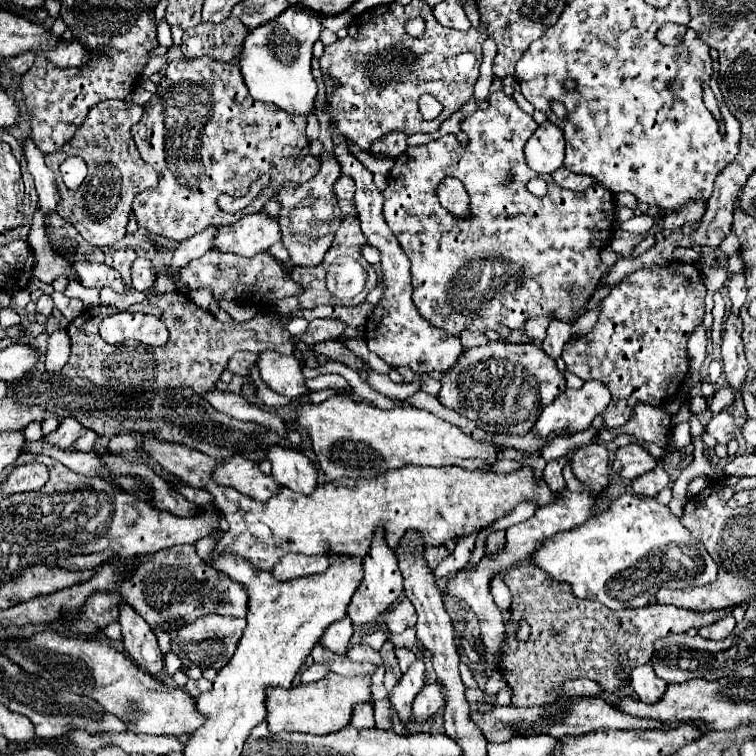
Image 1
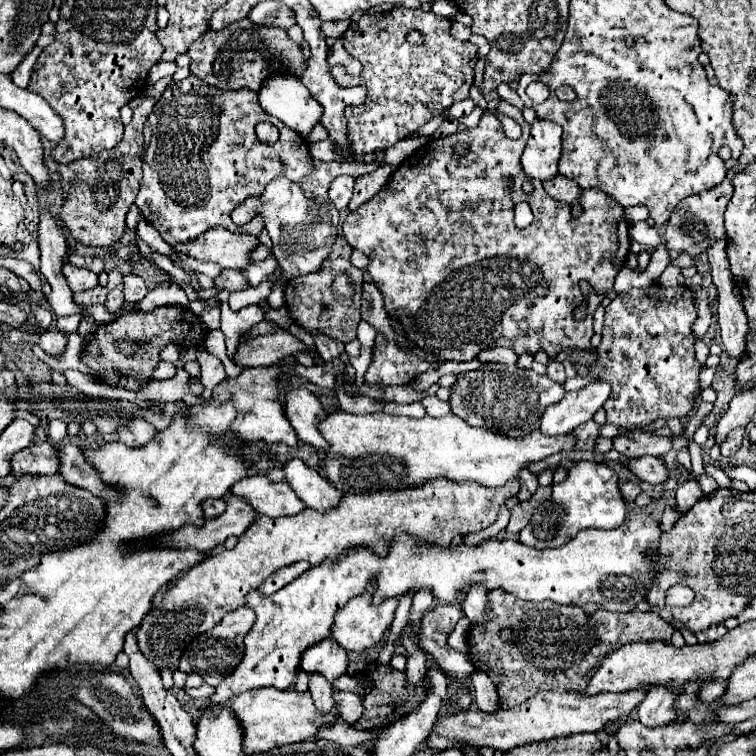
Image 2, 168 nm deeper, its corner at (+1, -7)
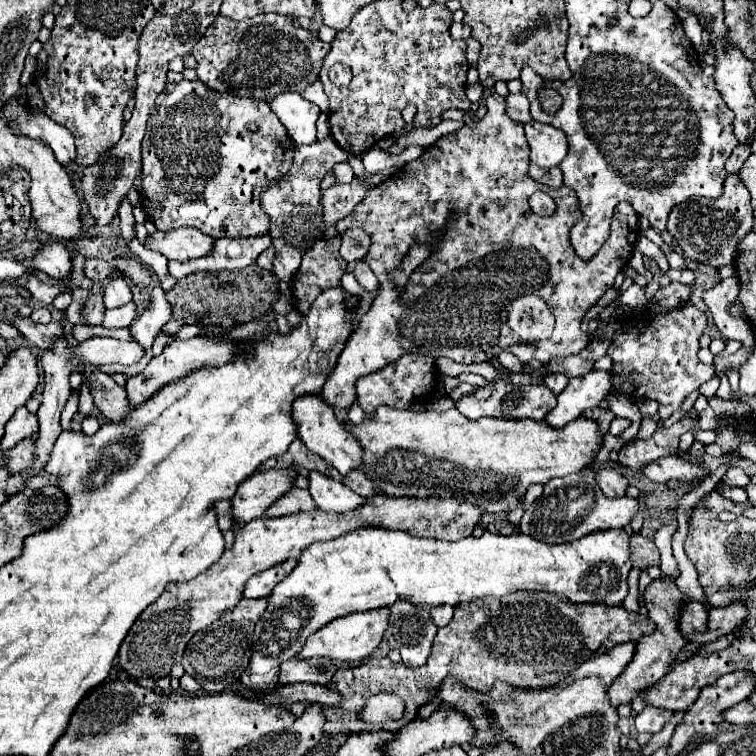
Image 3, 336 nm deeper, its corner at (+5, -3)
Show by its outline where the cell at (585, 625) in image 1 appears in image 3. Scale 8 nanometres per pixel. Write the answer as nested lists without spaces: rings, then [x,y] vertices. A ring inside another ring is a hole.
[[[516,592],[516,594],[508,594],[504,598],[488,596],[488,598],[464,602],[460,606],[456,606],[452,622],[438,630],[440,630],[440,642],[434,642],[432,654],[422,670],[406,668],[402,662],[394,664],[390,658],[370,658],[370,660],[360,662],[358,666],[340,668],[336,672],[336,676],[332,678],[332,682],[328,684],[328,688],[338,690],[342,694],[342,702],[340,702],[340,706],[324,706],[326,718],[328,718],[326,734],[358,732],[358,730],[340,730],[340,708],[352,710],[352,712],[362,712],[370,694],[380,694],[380,692],[392,692],[404,700],[406,708],[404,708],[404,714],[400,719],[385,724],[376,724],[376,730],[397,732],[416,718],[416,712],[420,710],[420,706],[424,706],[438,694],[438,688],[448,674],[460,678],[468,688],[484,692],[484,694],[488,694],[492,690],[496,680],[502,680],[510,686],[524,688],[524,690],[552,688],[552,686],[564,682],[568,678],[568,674],[572,670],[576,670],[584,660],[604,654],[608,648],[612,648],[616,644],[622,644],[628,640],[636,642],[640,636],[652,634],[656,630],[656,624],[650,618],[640,616],[638,612],[628,612],[624,606],[576,604],[576,602],[562,600],[556,594],[548,594],[548,592]]]

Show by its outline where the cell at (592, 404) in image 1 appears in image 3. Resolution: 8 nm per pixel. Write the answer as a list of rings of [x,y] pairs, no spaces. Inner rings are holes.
[[[592,370],[586,376],[570,378],[568,386],[558,396],[556,408],[552,408],[544,422],[552,428],[562,428],[568,422],[576,420],[584,410],[596,408],[610,392],[608,372]]]

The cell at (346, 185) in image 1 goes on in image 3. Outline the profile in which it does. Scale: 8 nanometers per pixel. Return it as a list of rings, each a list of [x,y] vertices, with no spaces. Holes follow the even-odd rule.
[[[344,162],[344,164],[336,164],[336,168],[334,168],[334,178],[336,178],[338,184],[346,184],[346,182],[350,182],[350,180],[354,178],[354,172],[352,172],[350,164],[348,164],[348,162]]]

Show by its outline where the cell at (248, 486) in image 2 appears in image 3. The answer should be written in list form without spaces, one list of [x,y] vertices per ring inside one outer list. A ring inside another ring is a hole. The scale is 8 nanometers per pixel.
[[[292,488],[290,492],[286,492],[284,496],[280,496],[272,508],[268,508],[264,512],[264,516],[268,518],[278,518],[278,516],[284,516],[284,514],[292,514],[292,512],[298,512],[298,510],[314,510],[316,504],[310,496],[308,490],[302,490],[302,488]]]

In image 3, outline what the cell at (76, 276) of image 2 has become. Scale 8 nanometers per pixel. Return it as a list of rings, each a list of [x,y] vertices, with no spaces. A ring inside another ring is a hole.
[[[46,244],[34,258],[34,268],[46,272],[50,278],[64,280],[72,274],[72,258],[64,244]]]

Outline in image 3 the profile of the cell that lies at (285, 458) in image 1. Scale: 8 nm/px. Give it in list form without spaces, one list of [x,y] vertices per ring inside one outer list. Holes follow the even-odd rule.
[[[316,470],[308,474],[308,492],[316,506],[326,512],[350,512],[364,502],[362,496],[346,488],[340,480],[324,476]]]

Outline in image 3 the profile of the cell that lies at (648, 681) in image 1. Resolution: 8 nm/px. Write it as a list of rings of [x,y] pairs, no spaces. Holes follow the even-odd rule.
[[[646,706],[640,714],[636,714],[634,718],[634,726],[638,732],[650,732],[650,734],[656,734],[662,730],[662,726],[668,722],[668,718],[672,716],[674,712],[668,712],[664,708],[652,708],[652,706]]]

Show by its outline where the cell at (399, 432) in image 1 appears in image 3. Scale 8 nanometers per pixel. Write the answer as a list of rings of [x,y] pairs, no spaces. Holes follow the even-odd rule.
[[[380,406],[374,412],[376,416],[366,416],[364,422],[352,424],[344,422],[346,430],[358,440],[362,448],[360,468],[350,470],[342,484],[350,490],[356,490],[360,496],[368,498],[376,492],[386,496],[456,496],[478,504],[486,514],[506,514],[516,508],[518,496],[534,482],[546,484],[550,478],[566,476],[578,472],[580,468],[590,466],[592,456],[602,446],[602,434],[596,422],[588,418],[576,418],[564,428],[548,428],[544,422],[536,420],[502,420],[502,418],[480,418],[468,420],[456,408],[446,412],[412,412]]]

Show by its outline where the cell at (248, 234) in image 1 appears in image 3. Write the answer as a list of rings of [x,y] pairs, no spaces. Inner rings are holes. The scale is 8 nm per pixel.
[[[184,226],[180,230],[172,230],[172,232],[156,230],[148,236],[146,242],[148,242],[150,250],[164,254],[168,260],[186,262],[186,260],[208,256],[212,252],[216,240],[196,228]]]

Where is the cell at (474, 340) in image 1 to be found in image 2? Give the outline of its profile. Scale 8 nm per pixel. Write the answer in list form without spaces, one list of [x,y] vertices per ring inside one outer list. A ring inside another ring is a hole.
[[[490,348],[478,354],[480,362],[502,362],[502,364],[516,364],[518,356],[510,348]]]

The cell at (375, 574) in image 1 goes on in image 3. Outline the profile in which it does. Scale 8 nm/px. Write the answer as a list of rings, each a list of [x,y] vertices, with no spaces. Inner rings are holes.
[[[376,608],[376,612],[356,612],[356,614],[336,618],[308,636],[298,656],[300,658],[328,656],[332,660],[362,660],[378,648],[386,626],[388,626],[388,608]]]

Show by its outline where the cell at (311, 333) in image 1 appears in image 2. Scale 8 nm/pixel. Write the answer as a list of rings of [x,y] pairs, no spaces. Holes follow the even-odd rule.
[[[276,330],[274,334],[252,336],[238,344],[234,364],[242,368],[274,366],[296,352],[310,352],[308,346],[298,342],[288,330]]]

